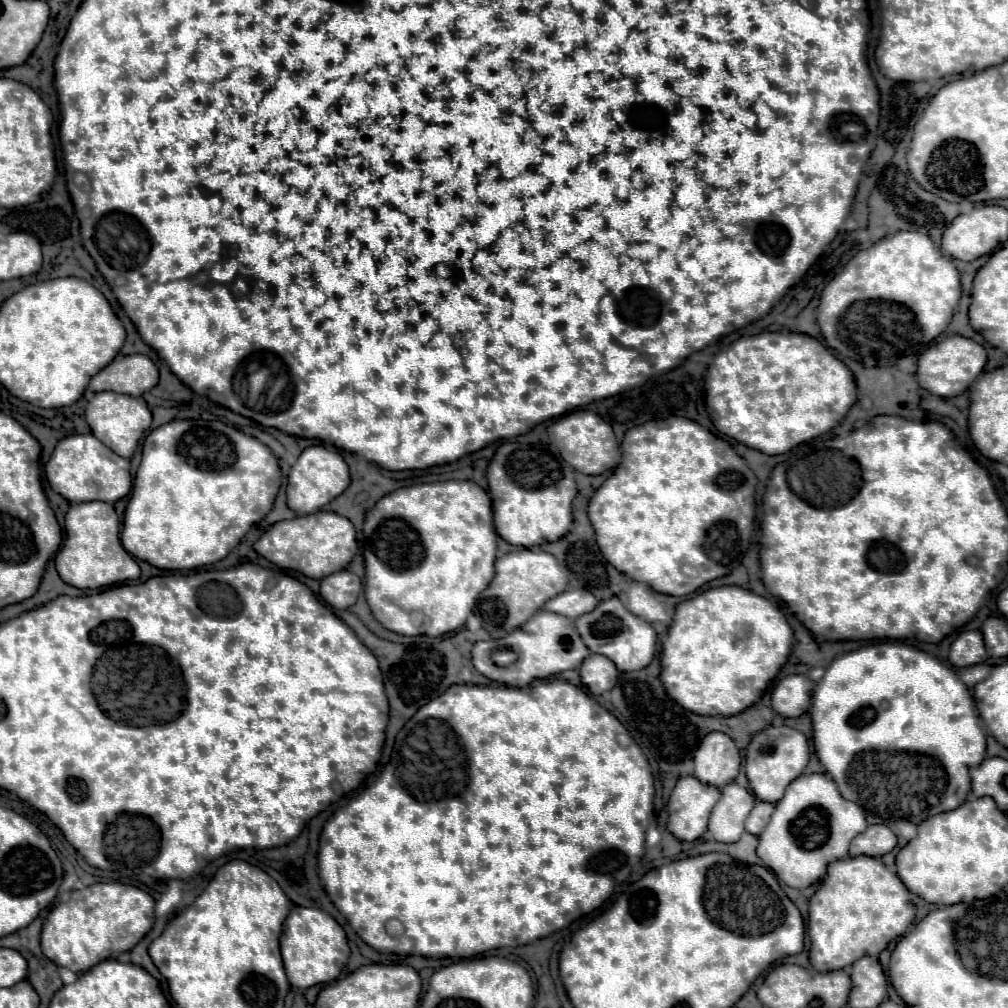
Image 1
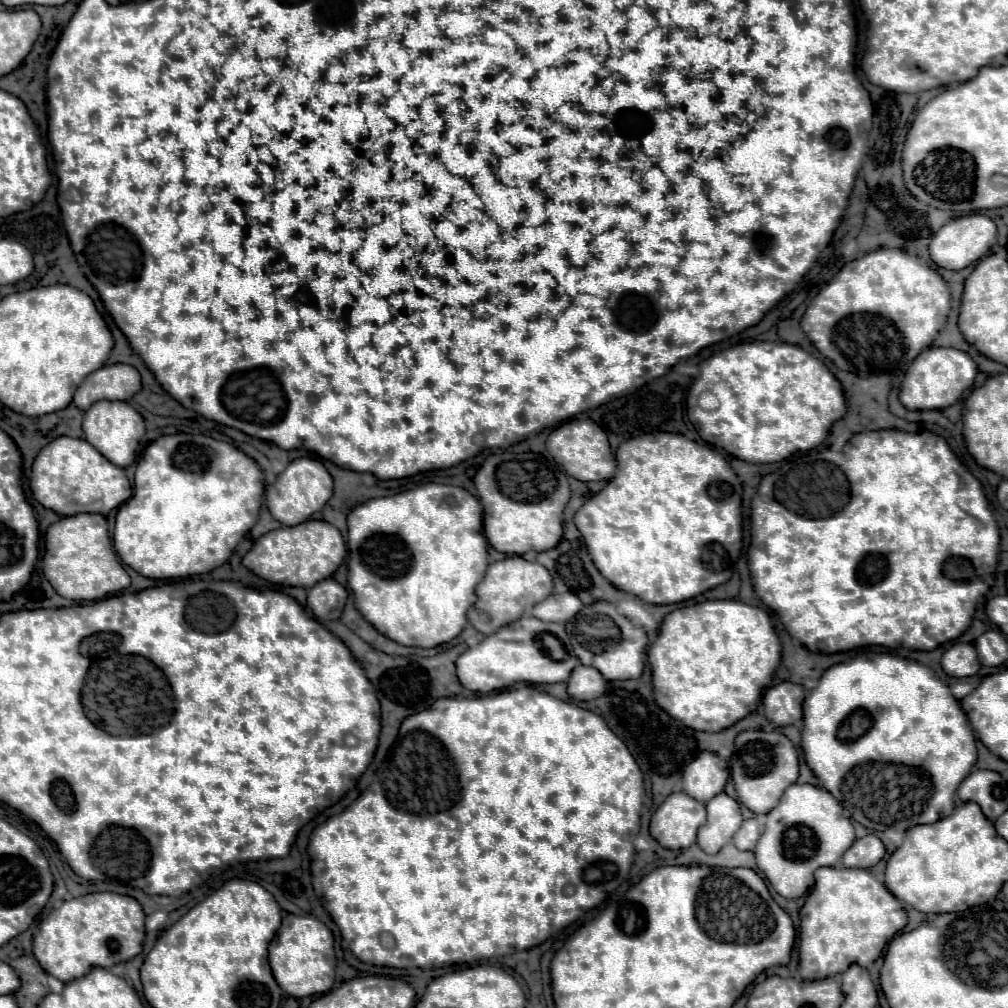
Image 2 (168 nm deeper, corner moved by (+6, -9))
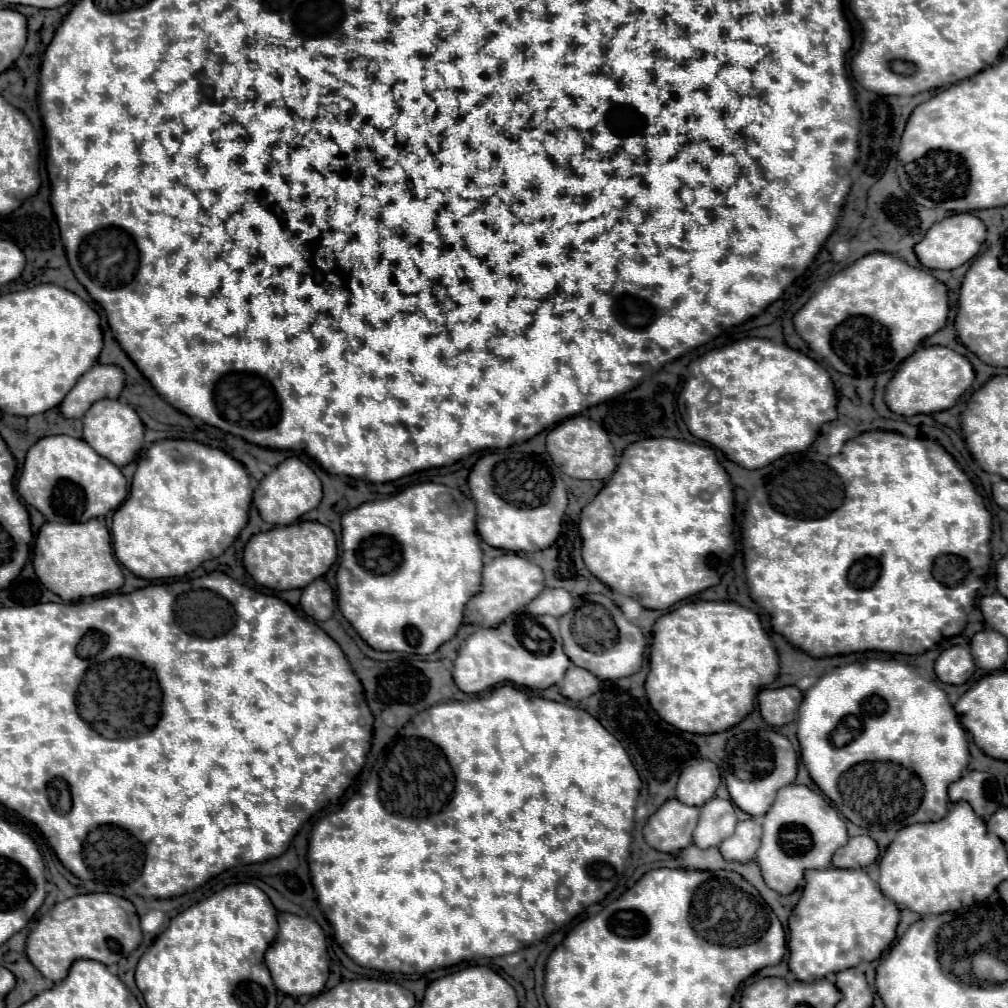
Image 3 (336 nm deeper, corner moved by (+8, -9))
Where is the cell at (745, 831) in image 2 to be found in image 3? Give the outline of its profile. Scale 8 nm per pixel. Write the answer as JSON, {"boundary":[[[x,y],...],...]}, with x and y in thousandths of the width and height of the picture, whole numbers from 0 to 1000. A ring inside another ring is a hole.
{"boundary":[[[750,813],[732,815],[730,825],[724,831],[720,831],[712,839],[712,843],[718,849],[718,853],[740,857],[750,851],[754,831],[756,831],[756,819]]]}

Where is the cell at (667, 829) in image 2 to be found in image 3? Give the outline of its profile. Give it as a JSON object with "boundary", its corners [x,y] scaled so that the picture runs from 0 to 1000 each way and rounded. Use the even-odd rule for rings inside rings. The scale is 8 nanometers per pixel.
{"boundary":[[[659,796],[639,819],[639,833],[643,839],[655,845],[671,847],[687,837],[687,823],[690,821],[694,804],[679,800],[677,796]]]}

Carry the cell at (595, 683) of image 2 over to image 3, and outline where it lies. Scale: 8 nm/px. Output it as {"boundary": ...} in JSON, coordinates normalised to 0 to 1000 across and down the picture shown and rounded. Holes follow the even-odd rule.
{"boundary":[[[565,661],[562,665],[556,688],[560,692],[573,696],[591,688],[593,685],[595,685],[595,675],[589,669],[583,669],[583,665],[575,665],[573,661]]]}

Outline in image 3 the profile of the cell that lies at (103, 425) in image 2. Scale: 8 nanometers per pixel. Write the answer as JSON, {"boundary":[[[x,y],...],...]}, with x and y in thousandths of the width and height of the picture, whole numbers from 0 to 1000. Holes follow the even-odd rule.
{"boundary":[[[99,397],[93,399],[87,411],[83,413],[83,437],[103,454],[115,462],[125,462],[133,456],[143,437],[143,421],[137,415],[135,407],[119,397]]]}

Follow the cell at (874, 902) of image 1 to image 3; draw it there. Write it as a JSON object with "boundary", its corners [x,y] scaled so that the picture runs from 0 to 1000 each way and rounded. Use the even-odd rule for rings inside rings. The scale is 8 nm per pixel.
{"boundary":[[[831,861],[800,863],[798,871],[800,879],[796,883],[796,889],[782,911],[782,925],[784,925],[782,958],[784,964],[790,968],[790,972],[808,974],[823,964],[847,960],[853,954],[865,954],[873,950],[873,946],[887,935],[893,903],[883,891],[877,891],[877,887],[873,887],[873,881],[869,879],[867,873],[861,871],[857,863],[831,863]]]}

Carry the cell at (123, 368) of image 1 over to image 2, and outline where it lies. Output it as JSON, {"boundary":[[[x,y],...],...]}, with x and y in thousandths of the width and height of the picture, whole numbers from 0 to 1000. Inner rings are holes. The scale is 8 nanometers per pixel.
{"boundary":[[[129,361],[101,363],[99,367],[85,373],[81,383],[73,391],[73,401],[85,407],[101,395],[129,397],[139,387],[141,387],[141,375],[133,363]]]}

